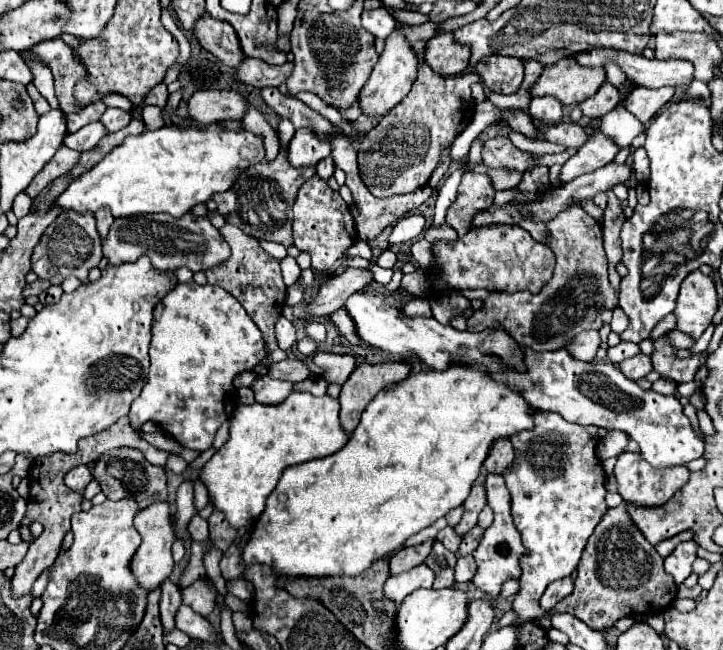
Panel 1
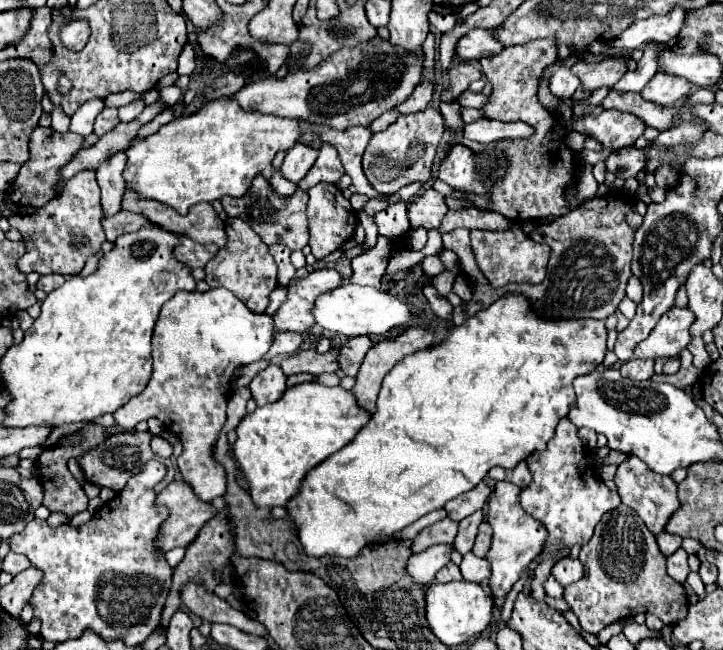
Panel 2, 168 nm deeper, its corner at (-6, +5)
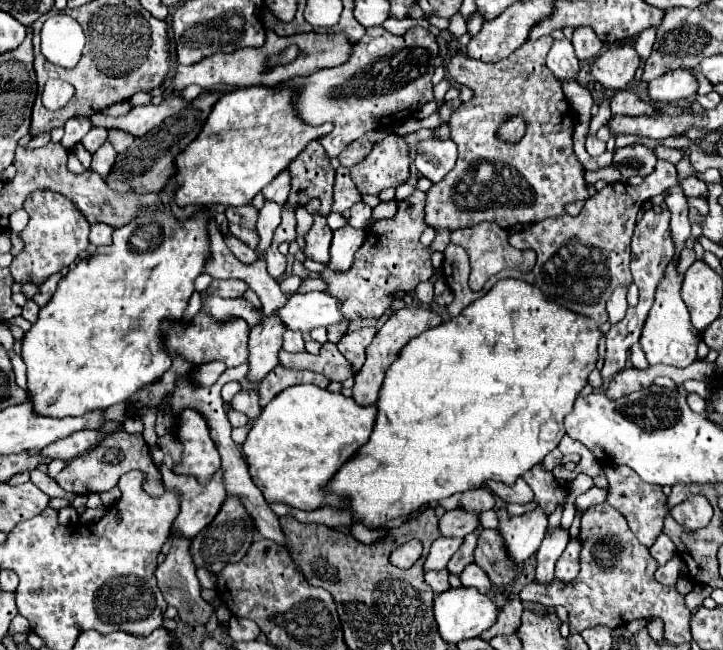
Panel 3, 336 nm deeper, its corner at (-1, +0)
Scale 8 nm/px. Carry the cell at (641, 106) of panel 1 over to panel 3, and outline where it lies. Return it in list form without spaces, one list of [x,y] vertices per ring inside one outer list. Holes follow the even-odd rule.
[[[671,70],[651,80],[647,86],[647,94],[653,102],[679,102],[697,94],[697,80],[693,78],[691,70]]]

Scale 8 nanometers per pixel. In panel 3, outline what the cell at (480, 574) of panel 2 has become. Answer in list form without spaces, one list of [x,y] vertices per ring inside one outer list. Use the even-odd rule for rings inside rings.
[[[469,564],[469,566],[459,574],[459,578],[461,578],[461,584],[463,584],[463,586],[473,586],[473,588],[477,588],[477,590],[483,592],[483,594],[487,594],[487,592],[491,590],[491,580],[487,578],[487,574],[485,574],[477,564]]]

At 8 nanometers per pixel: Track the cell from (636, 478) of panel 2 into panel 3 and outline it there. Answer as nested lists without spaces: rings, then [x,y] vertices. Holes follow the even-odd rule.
[[[605,466],[605,476],[609,480],[607,504],[611,504],[613,508],[617,508],[627,518],[629,528],[633,530],[633,534],[639,538],[639,542],[643,546],[649,548],[655,542],[655,538],[661,534],[661,530],[663,530],[663,518],[669,514],[667,496],[663,494],[663,490],[659,486],[643,482],[627,466]]]

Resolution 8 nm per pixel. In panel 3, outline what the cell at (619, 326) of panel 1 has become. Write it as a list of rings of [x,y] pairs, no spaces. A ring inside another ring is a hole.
[[[625,286],[615,288],[613,296],[611,296],[609,302],[607,302],[607,312],[609,312],[609,322],[611,322],[611,324],[617,324],[617,322],[621,322],[621,320],[625,318],[625,312],[627,312],[625,292],[627,292]]]

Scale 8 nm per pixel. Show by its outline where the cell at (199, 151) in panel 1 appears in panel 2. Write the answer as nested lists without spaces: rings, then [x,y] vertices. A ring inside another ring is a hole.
[[[224,97],[188,117],[170,121],[144,141],[134,139],[126,149],[128,163],[124,179],[140,197],[156,199],[186,215],[200,201],[214,201],[226,195],[242,197],[252,185],[252,179],[270,167],[276,153],[292,149],[300,137],[300,121],[244,111],[238,101]]]

